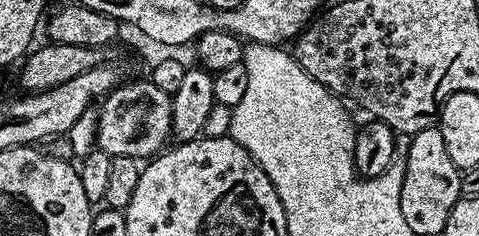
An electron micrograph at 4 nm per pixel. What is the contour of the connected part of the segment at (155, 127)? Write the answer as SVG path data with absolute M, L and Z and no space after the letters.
M151 81L122 82L100 103L96 149L107 152L110 158L131 156L138 160L148 160L160 154L166 149L173 133L172 103L170 94L155 88Z

